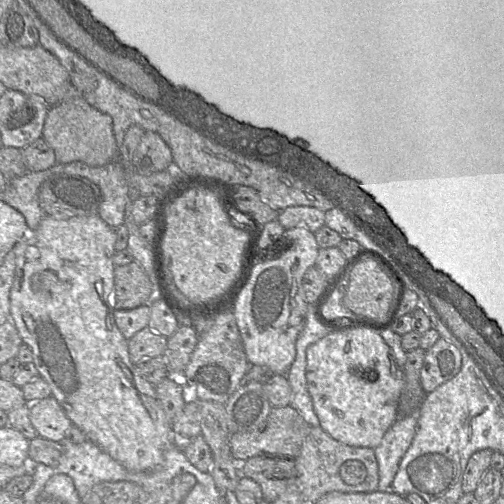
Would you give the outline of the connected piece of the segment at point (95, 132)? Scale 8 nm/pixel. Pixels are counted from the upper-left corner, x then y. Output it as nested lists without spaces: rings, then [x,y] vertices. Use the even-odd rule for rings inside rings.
[[[81,96],[49,106],[42,138],[54,150],[57,163],[80,161],[89,166],[102,166],[117,160],[119,155],[112,118],[91,106]]]

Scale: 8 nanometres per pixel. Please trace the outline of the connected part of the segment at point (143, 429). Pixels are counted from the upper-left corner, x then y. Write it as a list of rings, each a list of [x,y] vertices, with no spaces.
[[[45,215],[37,229],[11,250],[16,255],[16,270],[10,292],[10,320],[23,343],[31,348],[39,377],[49,385],[51,396],[59,402],[73,425],[127,470],[146,472],[158,468],[163,463],[165,451],[175,445],[172,444],[171,423],[157,398],[155,386],[137,372],[129,356],[128,340],[114,320],[115,229],[99,215],[67,220]]]

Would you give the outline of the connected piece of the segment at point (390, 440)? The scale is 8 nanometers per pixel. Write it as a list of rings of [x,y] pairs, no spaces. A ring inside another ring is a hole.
[[[418,412],[396,419],[383,435],[379,445],[374,448],[378,464],[378,491],[390,491],[400,461],[415,435],[417,421]]]

